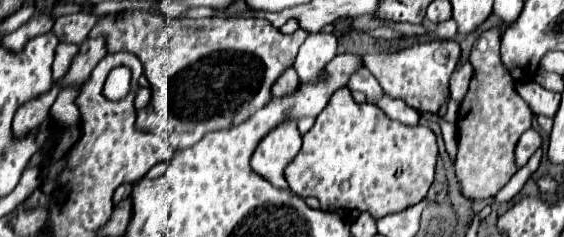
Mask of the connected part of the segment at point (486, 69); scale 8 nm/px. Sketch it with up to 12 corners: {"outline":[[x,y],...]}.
{"outline":[[501,26],[471,50],[457,178],[495,196],[533,112],[499,62]]}

